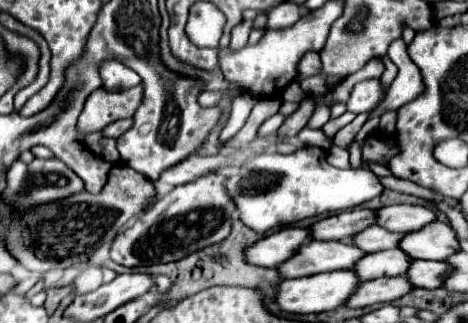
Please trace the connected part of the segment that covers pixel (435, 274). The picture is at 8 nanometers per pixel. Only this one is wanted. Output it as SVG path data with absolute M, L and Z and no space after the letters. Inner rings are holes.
M412 261L406 277L408 281L412 281L414 287L438 289L448 273L450 265L446 265L444 261Z

